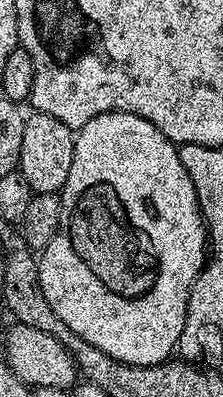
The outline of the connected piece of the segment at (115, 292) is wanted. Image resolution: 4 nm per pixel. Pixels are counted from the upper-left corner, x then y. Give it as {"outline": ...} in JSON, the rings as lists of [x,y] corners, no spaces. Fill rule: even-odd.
{"outline":[[[117,110],[113,114],[99,114],[98,116],[94,116],[94,120],[90,120],[85,126],[80,127],[78,133],[75,135],[75,140],[74,160],[70,160],[70,176],[66,176],[64,189],[59,193],[60,223],[58,224],[58,232],[54,232],[54,240],[50,240],[50,244],[46,244],[46,248],[38,258],[42,296],[46,296],[46,304],[50,304],[50,308],[54,308],[55,314],[66,323],[66,328],[70,328],[70,332],[82,336],[82,340],[86,340],[86,344],[94,344],[94,348],[102,348],[102,352],[106,352],[106,356],[114,356],[114,360],[125,362],[131,366],[158,366],[162,362],[169,361],[173,357],[174,351],[179,347],[182,328],[186,324],[188,297],[192,291],[194,280],[199,276],[200,271],[203,270],[206,261],[206,227],[204,225],[204,217],[200,215],[200,205],[196,199],[194,184],[190,180],[186,168],[182,168],[182,160],[180,159],[177,143],[171,142],[166,136],[162,136],[162,132],[158,132],[158,128],[154,128],[154,124],[150,124],[150,120],[142,120],[142,116],[123,114]]]}

